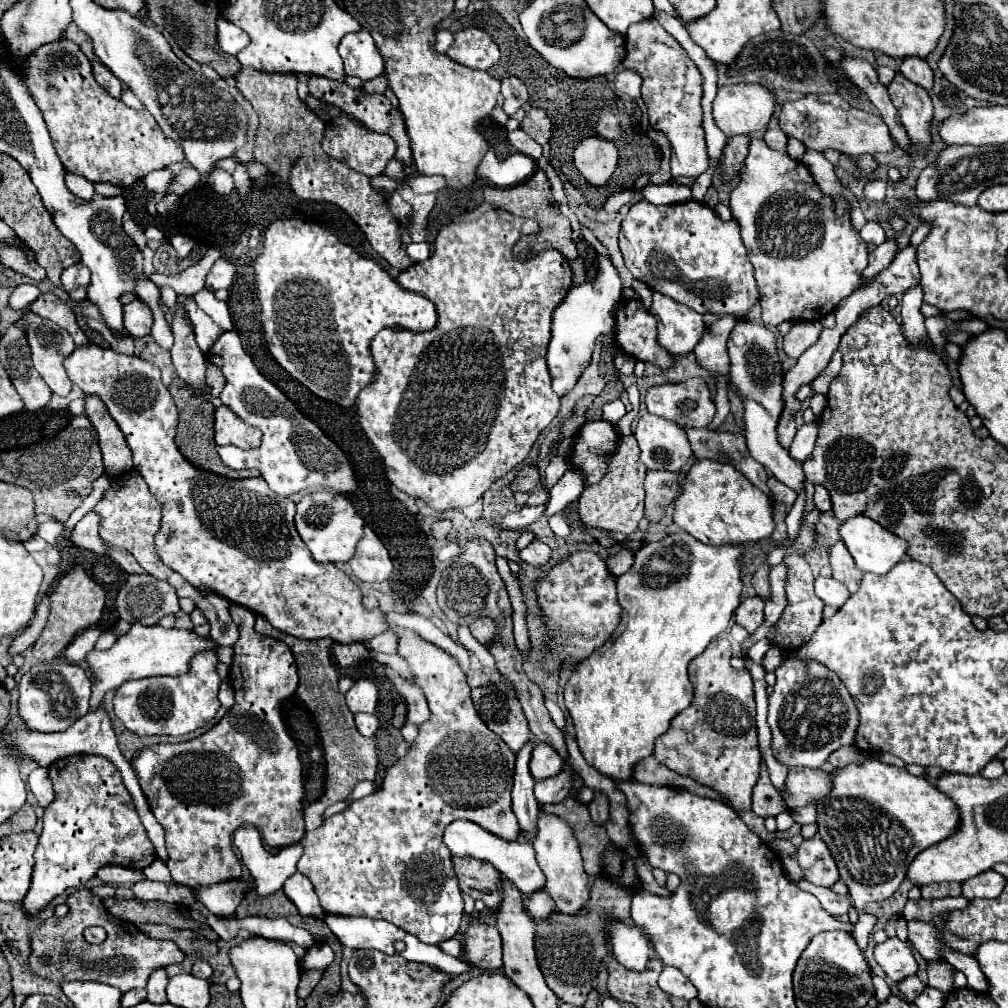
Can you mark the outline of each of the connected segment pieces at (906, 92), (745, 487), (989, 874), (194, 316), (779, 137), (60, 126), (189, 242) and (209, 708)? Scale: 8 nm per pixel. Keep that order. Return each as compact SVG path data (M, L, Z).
M896 72L894 80L890 82L888 94L898 110L900 122L908 132L910 138L910 150L908 154L924 156L932 146L932 134L930 134L930 122L932 122L932 100L928 92L916 84L912 84L906 76Z
M702 458L688 470L682 492L674 500L674 522L704 544L748 544L772 534L772 500L732 464Z
M986 870L962 884L962 894L970 900L974 898L996 898L1002 894L1006 886L1006 878L994 870Z
M178 296L178 302L186 306L186 310L190 314L190 320L194 324L196 344L206 354L214 346L214 342L218 340L218 336L222 334L222 328L218 324L214 324L214 320L206 312L202 312L198 306L194 306L192 296Z
M774 128L774 130L766 130L764 132L764 142L774 148L774 150L780 150L780 152L786 152L786 142L788 142L788 136L784 134L784 130L780 128Z
M68 38L40 46L24 64L26 84L46 120L52 144L64 168L90 180L126 188L152 170L182 162L184 150L164 136L146 110L134 110L112 98L92 76L90 60Z
M176 234L176 236L172 236L172 238L170 238L170 242L172 242L174 250L176 250L176 256L178 256L178 260L186 258L186 256L192 252L192 248L194 248L194 240L192 240L190 236Z
M198 654L198 658L194 658L194 666L190 666L190 674L152 676L120 684L114 696L114 712L124 726L138 736L182 736L204 726L216 716L220 708L218 686L220 678L214 670L214 658L210 658L210 654Z

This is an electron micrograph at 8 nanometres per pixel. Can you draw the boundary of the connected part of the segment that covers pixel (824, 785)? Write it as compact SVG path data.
M826 768L788 769L785 789L780 792L789 810L818 802L832 792L832 774Z

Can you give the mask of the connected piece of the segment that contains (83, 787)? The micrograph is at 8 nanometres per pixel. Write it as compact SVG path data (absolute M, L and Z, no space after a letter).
M94 754L66 756L50 766L50 780L56 800L42 818L44 830L36 846L32 884L22 900L26 916L40 914L58 894L86 884L106 864L142 870L156 860L154 846L144 832L120 770L108 758Z

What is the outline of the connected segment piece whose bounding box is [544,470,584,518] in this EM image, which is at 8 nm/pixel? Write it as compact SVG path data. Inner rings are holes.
M568 470L550 490L550 502L544 510L544 516L550 518L564 510L566 504L574 502L584 490L584 474L578 474L576 470Z

